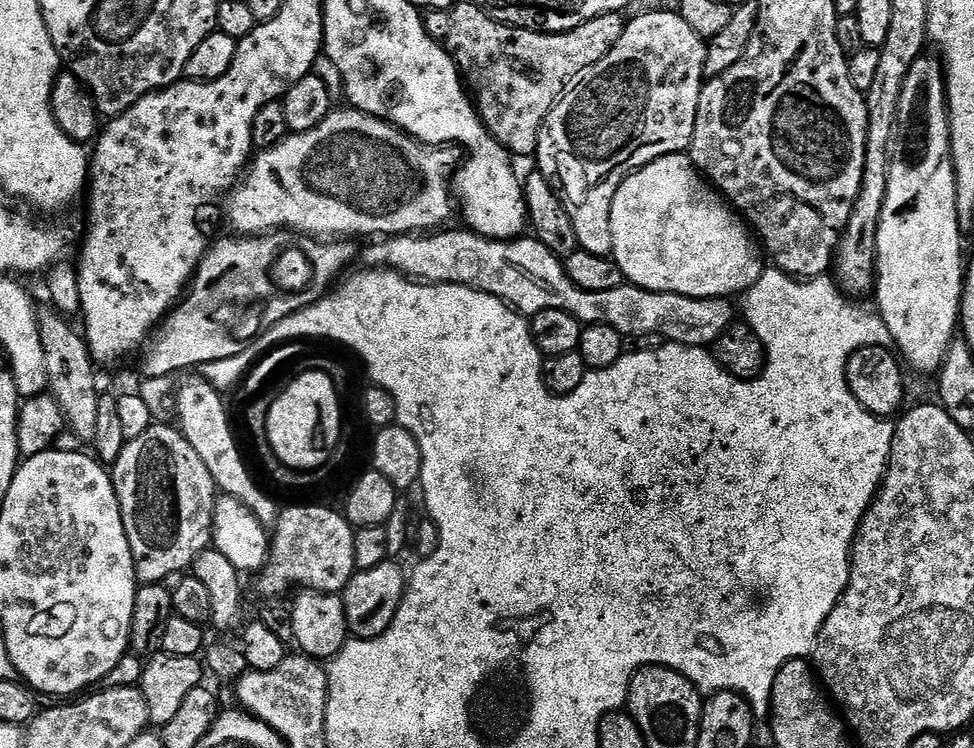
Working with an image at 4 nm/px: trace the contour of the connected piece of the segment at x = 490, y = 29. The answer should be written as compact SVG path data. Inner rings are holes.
M456 2L453 3L451 8L433 8L424 16L424 25L430 34L430 38L439 40L440 43L444 45L444 49L452 56L452 61L454 61L457 68L459 68L460 75L465 85L470 89L470 95L476 105L476 111L480 114L480 120L488 128L489 134L491 134L506 151L516 158L519 158L519 156L528 156L528 158L535 157L536 151L538 150L540 131L552 107L564 97L564 93L567 92L573 84L579 81L586 70L590 70L590 66L602 62L602 58L606 58L606 54L610 54L610 50L614 50L615 44L618 43L618 38L622 38L622 30L624 29L625 23L625 17L621 15L621 13L607 12L569 32L541 32L531 28L514 28L510 24L498 22L492 16L486 15L481 8L474 6L470 2L464 2L464 4Z

